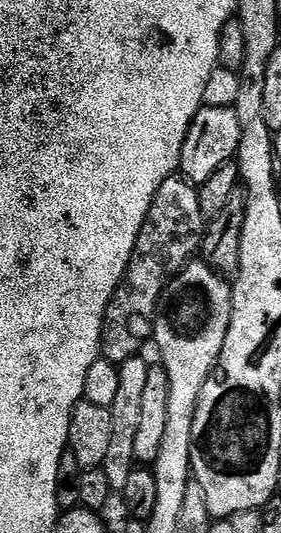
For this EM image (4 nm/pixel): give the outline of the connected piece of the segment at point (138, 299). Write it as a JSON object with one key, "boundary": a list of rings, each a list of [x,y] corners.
{"boundary":[[[171,177],[156,189],[156,197],[140,229],[126,275],[106,310],[101,358],[120,365],[141,352],[138,350],[153,336],[154,319],[158,316],[166,286],[199,254],[207,226],[207,219],[200,213],[200,197],[195,184],[184,177]]]}

